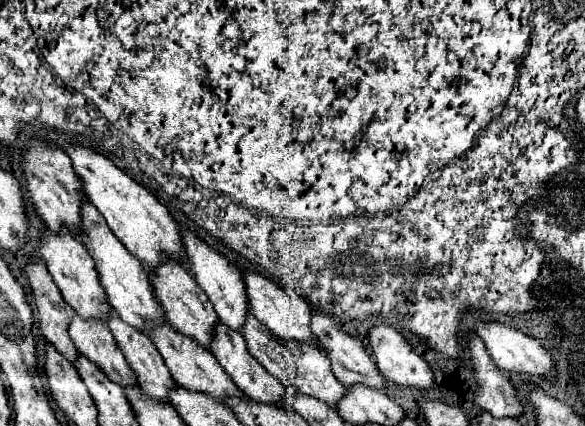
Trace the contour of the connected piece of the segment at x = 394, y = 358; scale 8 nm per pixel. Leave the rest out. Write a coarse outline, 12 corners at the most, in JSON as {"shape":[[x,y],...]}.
{"shape":[[393,325],[367,339],[383,377],[433,387],[429,365]]}

